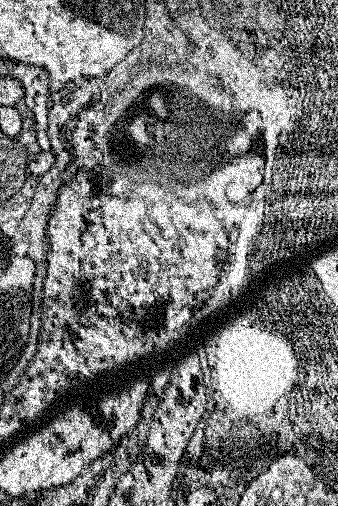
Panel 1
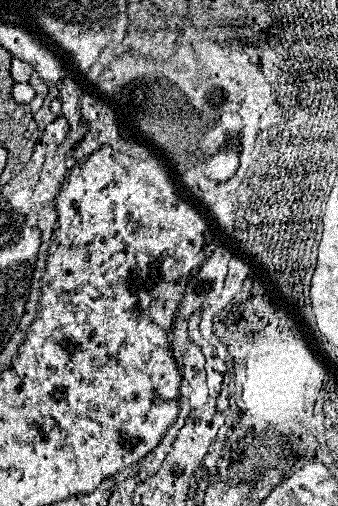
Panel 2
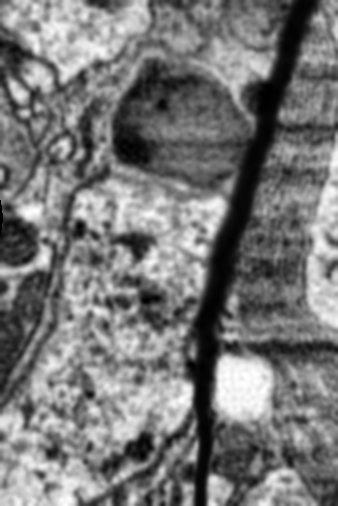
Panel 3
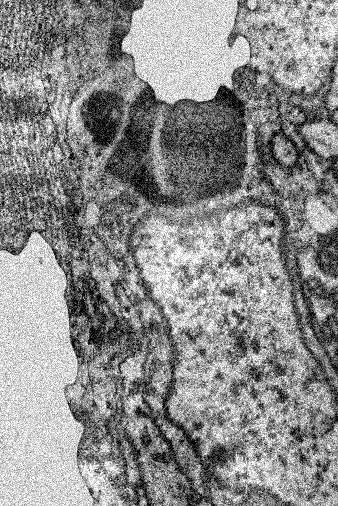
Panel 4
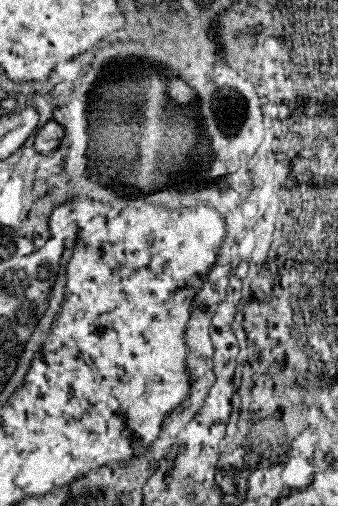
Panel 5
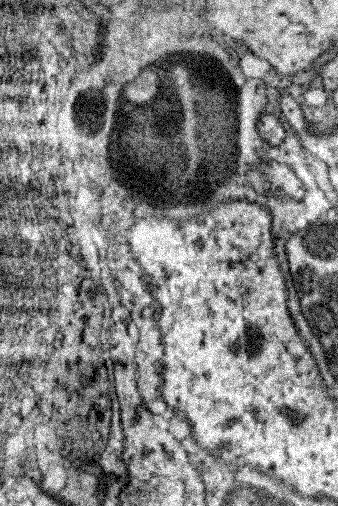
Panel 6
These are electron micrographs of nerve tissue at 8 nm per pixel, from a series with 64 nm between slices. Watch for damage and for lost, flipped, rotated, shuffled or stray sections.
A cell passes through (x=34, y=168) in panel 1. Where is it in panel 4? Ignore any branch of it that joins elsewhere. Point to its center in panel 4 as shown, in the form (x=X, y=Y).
(x=283, y=153)

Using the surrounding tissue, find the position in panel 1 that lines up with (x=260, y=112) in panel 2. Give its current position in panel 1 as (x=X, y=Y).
(x=279, y=118)

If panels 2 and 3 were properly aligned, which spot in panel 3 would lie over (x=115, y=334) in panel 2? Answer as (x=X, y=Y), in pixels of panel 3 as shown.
(x=125, y=346)

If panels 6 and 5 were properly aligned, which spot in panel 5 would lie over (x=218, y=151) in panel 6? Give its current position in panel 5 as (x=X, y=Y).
(x=105, y=156)

